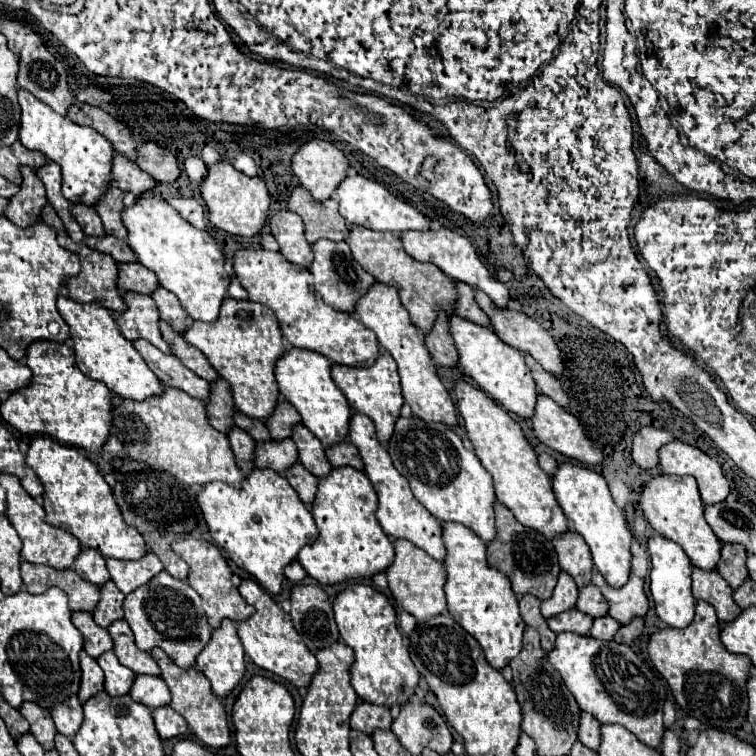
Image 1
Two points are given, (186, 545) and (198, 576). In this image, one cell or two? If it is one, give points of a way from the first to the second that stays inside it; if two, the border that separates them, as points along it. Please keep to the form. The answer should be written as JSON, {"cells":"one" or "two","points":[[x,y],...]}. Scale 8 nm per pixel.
{"cells":"one","points":[[190,561]]}

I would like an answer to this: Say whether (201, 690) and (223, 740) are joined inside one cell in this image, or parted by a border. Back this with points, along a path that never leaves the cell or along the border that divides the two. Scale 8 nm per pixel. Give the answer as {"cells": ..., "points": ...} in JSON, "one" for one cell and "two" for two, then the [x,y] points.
{"cells":"one","points":[[205,700],[205,711],[221,724]]}

